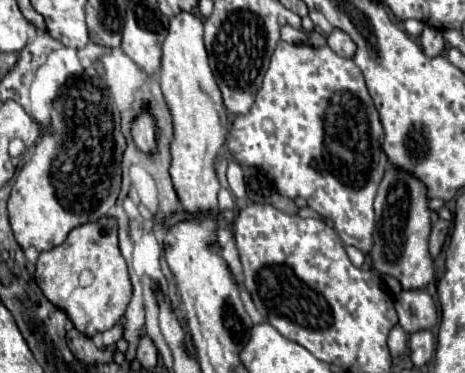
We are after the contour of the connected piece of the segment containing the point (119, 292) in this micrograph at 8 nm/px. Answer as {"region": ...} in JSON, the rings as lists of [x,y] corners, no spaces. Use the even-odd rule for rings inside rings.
{"region":[[[100,218],[98,222],[78,226],[68,234],[64,244],[40,252],[34,278],[42,294],[72,320],[78,332],[92,338],[116,326],[132,296],[126,262],[118,250],[116,220]]]}

